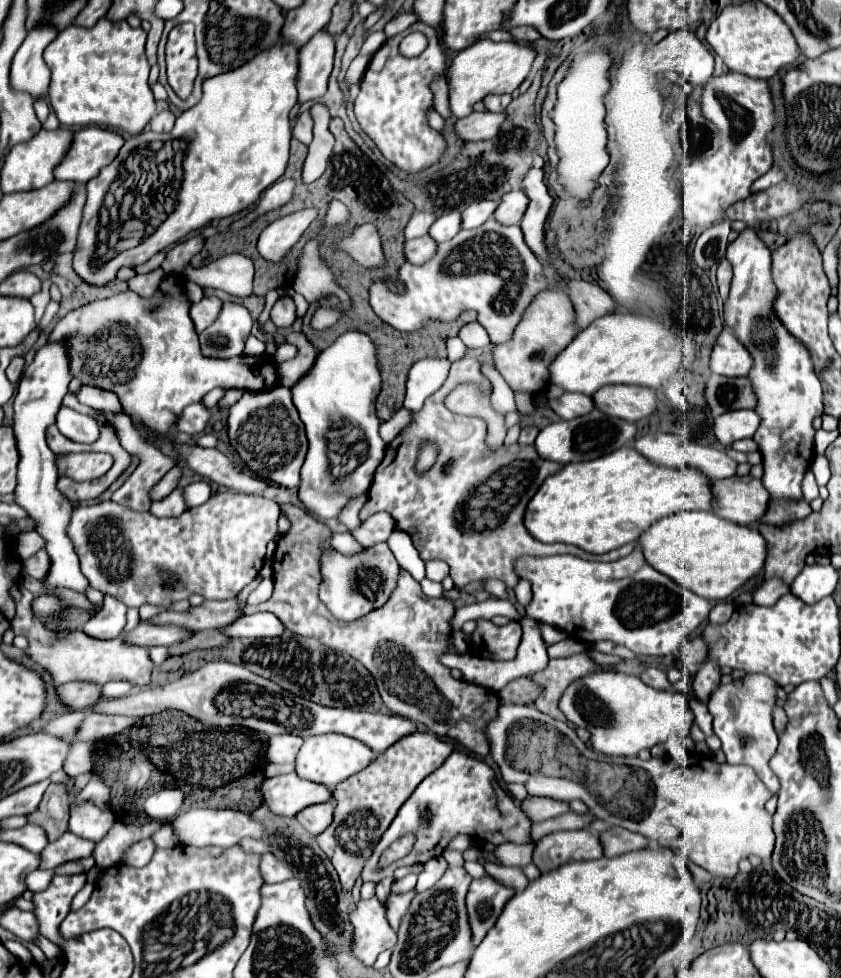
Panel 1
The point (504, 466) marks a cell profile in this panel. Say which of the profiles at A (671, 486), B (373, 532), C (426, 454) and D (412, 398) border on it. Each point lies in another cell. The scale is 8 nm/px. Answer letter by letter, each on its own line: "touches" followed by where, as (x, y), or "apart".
A: touches (562, 542)
B: touches (393, 520)
C: touches (419, 455)
D: touches (435, 391)

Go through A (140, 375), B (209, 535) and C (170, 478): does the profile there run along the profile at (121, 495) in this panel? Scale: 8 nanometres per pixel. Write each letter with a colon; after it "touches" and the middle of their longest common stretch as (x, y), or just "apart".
A: touches (132, 424)
B: touches (128, 506)
C: touches (158, 482)

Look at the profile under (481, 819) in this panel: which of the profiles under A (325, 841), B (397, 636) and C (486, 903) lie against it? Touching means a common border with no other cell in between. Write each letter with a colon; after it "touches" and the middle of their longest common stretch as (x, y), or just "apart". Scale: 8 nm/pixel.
A: touches (399, 809)
B: touches (474, 754)
C: apart

